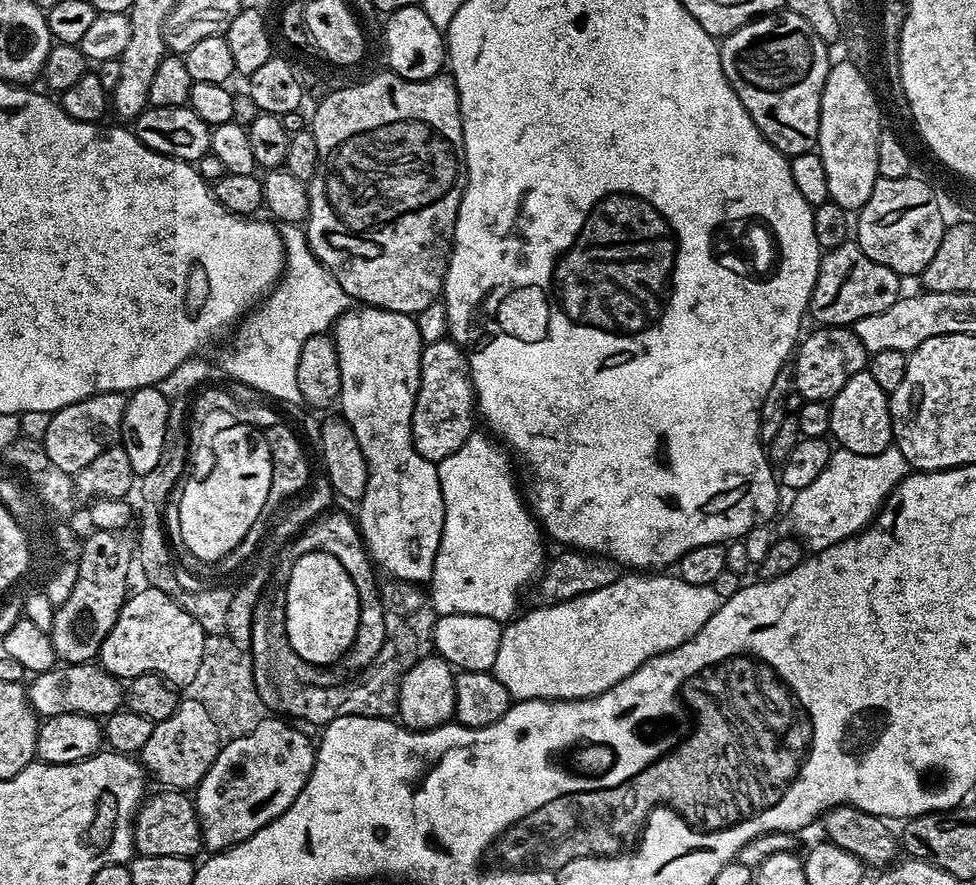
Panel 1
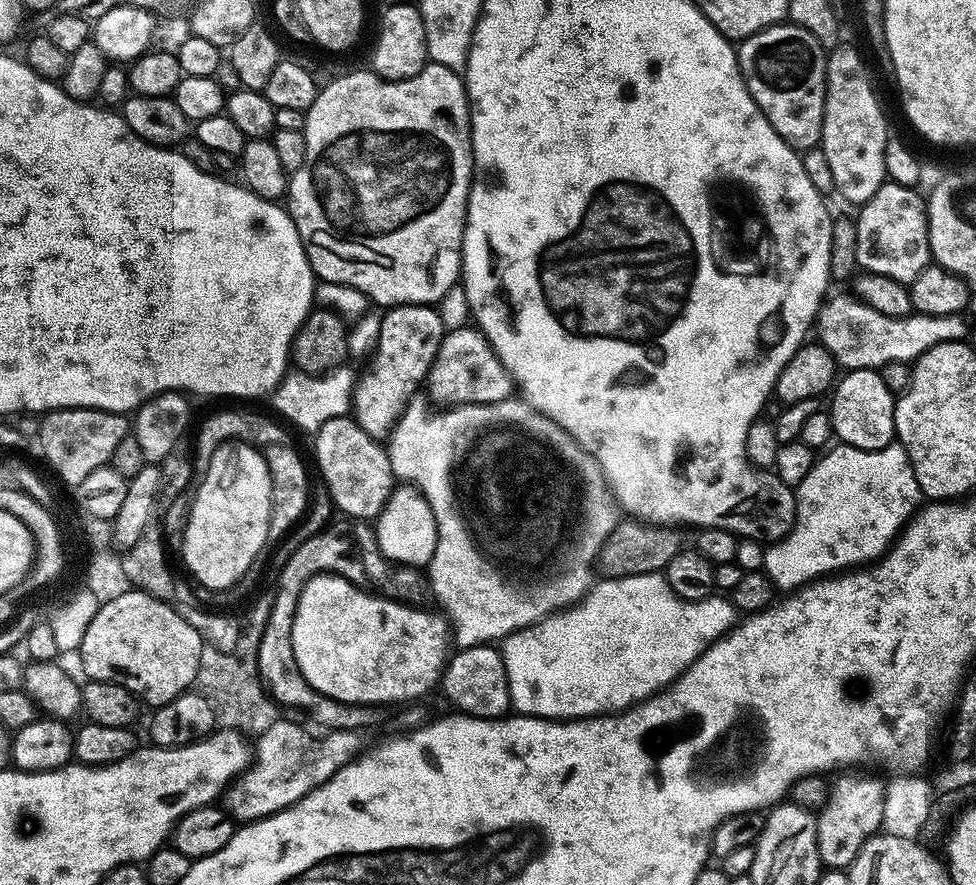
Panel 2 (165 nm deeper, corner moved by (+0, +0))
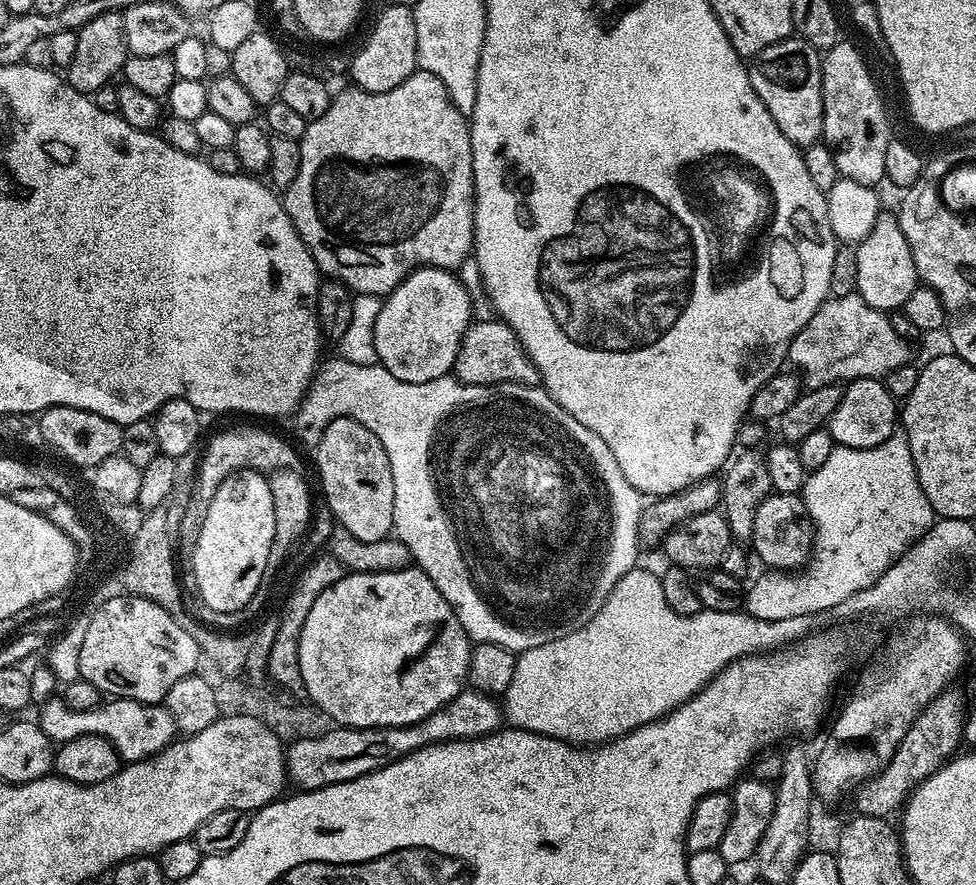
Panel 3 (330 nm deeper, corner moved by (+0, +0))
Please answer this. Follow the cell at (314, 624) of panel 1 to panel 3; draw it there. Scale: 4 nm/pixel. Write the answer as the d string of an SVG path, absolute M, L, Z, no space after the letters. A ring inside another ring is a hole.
M409 566L391 572L354 572L349 571L340 581L318 594L317 601L310 609L302 626L300 645L298 646L298 662L301 666L302 678L305 682L307 699L316 708L330 715L337 725L346 728L401 728L422 722L430 718L430 714L437 712L442 706L446 706L460 692L465 691L466 681L469 679L469 668L474 644L468 635L468 631L462 626L462 622L453 612L450 602L430 582L430 578L421 568Z

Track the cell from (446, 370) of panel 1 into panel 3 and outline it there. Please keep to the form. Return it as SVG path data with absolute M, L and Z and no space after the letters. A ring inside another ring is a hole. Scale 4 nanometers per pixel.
M499 318L473 323L460 342L460 353L456 355L455 379L461 384L486 384L503 386L522 384L536 386L541 383L540 371L520 344L509 324Z

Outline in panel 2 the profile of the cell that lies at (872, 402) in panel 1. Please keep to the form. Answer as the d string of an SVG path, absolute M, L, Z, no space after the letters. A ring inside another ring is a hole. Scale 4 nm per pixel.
M853 368L845 371L831 389L832 431L835 439L842 444L849 444L858 450L882 450L896 440L894 410L897 397L886 390L879 371L875 368Z

